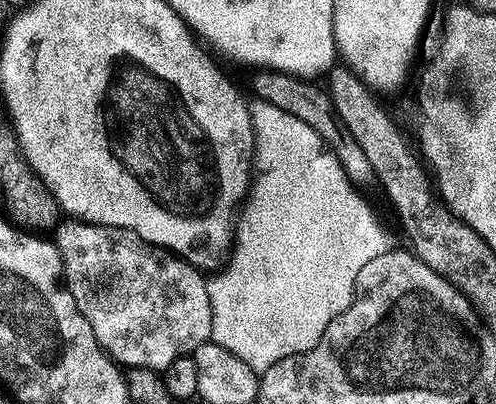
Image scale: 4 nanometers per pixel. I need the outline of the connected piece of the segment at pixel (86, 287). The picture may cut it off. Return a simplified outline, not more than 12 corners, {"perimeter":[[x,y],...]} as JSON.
{"perimeter":[[64,220],[64,285],[121,367],[212,337],[205,275],[135,230]]}

